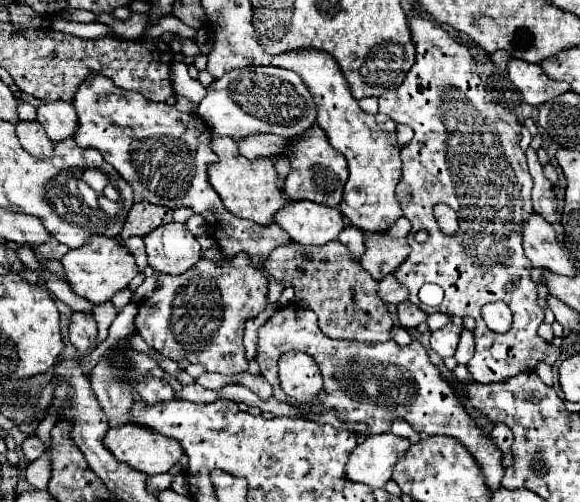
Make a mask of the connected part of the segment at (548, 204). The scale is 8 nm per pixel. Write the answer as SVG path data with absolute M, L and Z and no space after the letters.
M533 148L527 150L527 164L533 176L533 208L549 224L555 224L557 222L557 198L553 192L553 184L545 178L543 166L539 164L537 152Z

